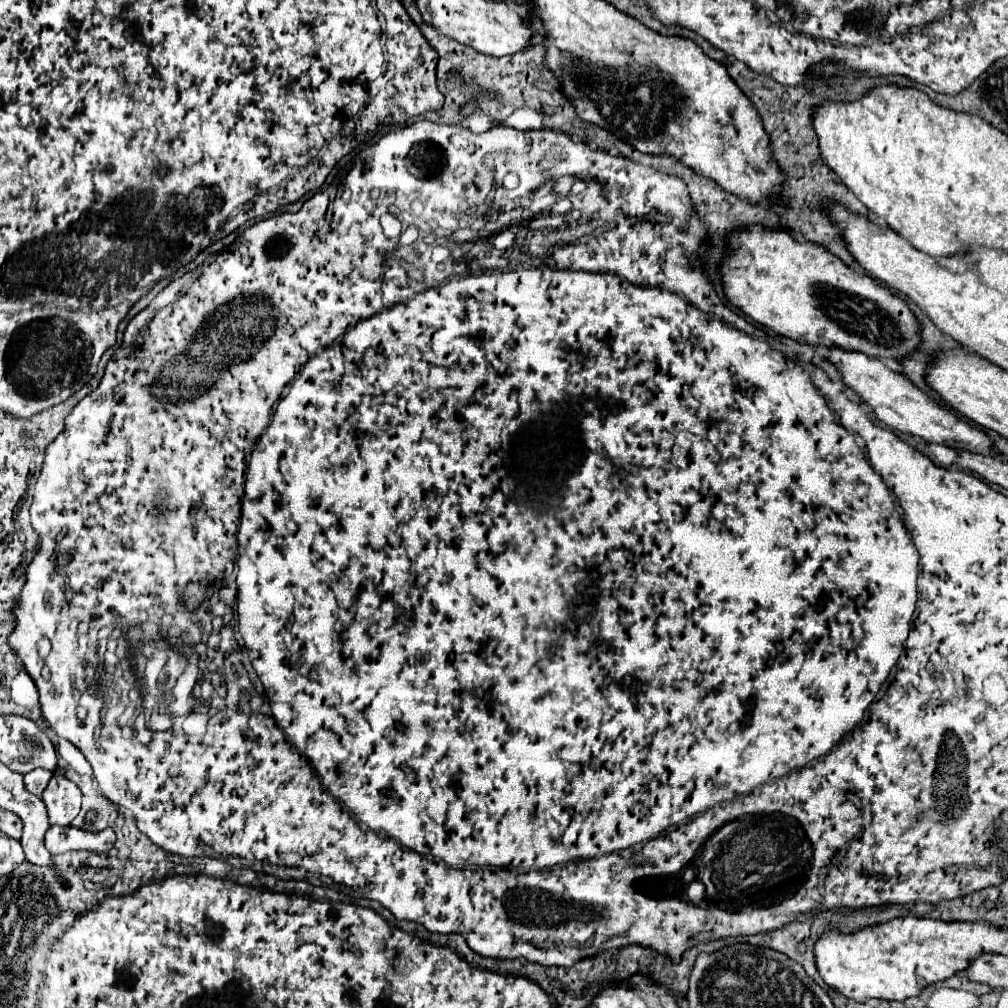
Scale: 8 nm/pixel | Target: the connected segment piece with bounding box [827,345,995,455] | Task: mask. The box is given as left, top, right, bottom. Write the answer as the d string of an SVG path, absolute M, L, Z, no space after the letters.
M837 345L827 349L827 359L841 373L845 387L849 387L857 397L861 397L871 407L871 411L877 415L877 419L883 421L885 425L895 427L903 433L923 437L929 443L945 443L949 447L957 447L957 449L967 449L967 451L975 451L975 453L983 453L983 455L985 453L995 455L993 443L981 427L973 427L973 425L965 423L955 413L941 407L929 395L919 391L903 375L885 367L881 361L877 361L861 351L845 351Z

